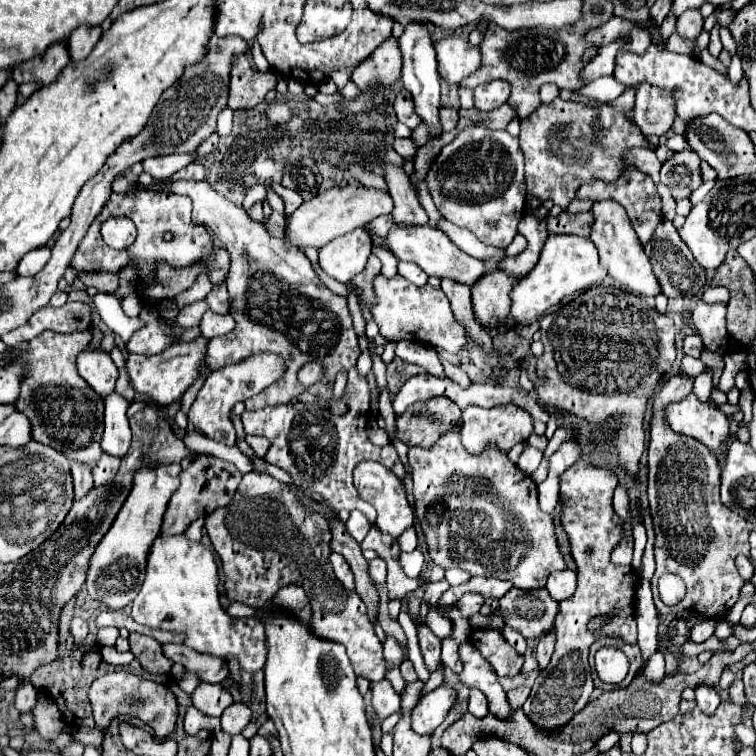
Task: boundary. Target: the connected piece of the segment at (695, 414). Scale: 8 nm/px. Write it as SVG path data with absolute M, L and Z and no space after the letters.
M688 395L682 403L668 405L666 421L674 431L698 439L714 453L722 449L730 435L728 417L710 403L700 403L694 395Z

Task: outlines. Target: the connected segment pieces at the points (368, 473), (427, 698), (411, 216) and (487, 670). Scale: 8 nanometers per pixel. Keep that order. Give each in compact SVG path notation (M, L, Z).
M362 461L356 465L354 469L354 487L358 489L360 497L364 501L368 501L376 511L378 511L378 519L376 519L376 527L382 533L392 535L394 539L398 539L408 527L414 525L414 513L412 507L406 499L406 489L402 485L402 481L384 465L376 463L376 461Z
M446 683L422 695L420 703L412 711L412 729L420 735L434 733L434 729L444 721L444 717L456 705L456 701L458 701L456 689L452 689Z
M386 165L386 181L390 197L394 199L394 221L396 223L428 223L428 215L418 203L418 197L410 185L408 175L392 165Z
M466 641L460 645L460 659L464 663L460 681L466 683L468 687L480 689L488 697L490 713L508 717L512 711L506 699L506 693L498 683L498 675L494 675L494 669L486 663L486 659L482 659L482 653L470 641Z

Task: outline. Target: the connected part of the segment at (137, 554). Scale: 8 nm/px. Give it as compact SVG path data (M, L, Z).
M170 463L170 465L158 465L158 467L146 467L144 465L134 473L134 485L132 485L128 499L124 501L120 513L116 515L116 521L112 523L108 533L102 537L102 541L98 543L98 547L96 547L96 551L90 559L86 587L88 587L88 595L92 599L106 603L110 609L122 609L134 599L134 591L136 591L134 587L130 587L130 589L128 587L108 589L108 579L112 579L110 569L122 557L130 557L132 567L146 565L146 559L150 555L150 547L160 533L162 515L166 511L170 495L178 489L180 471L182 471L182 467L178 463Z

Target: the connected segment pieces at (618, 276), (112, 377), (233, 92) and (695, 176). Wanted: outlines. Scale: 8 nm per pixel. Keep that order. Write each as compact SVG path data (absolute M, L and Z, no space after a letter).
M612 201L612 205L594 205L592 215L594 215L594 225L592 225L590 241L596 243L596 249L600 255L600 265L608 271L608 275L616 283L620 283L624 289L630 289L630 293L656 297L660 293L660 285L652 273L650 259L646 257L644 247L638 241L636 231L632 229L626 209L622 205L618 205L616 201Z
M82 351L76 359L80 377L102 397L114 391L114 383L118 377L118 369L108 353Z
M240 55L234 61L232 73L230 73L228 107L232 111L254 109L258 103L262 103L266 93L276 89L276 83L278 83L278 77L272 71L260 73L250 67L246 55Z
M674 153L670 161L664 161L660 181L670 187L676 201L688 199L690 193L694 193L704 183L700 173L700 159L688 159L688 153L684 153L682 157Z

